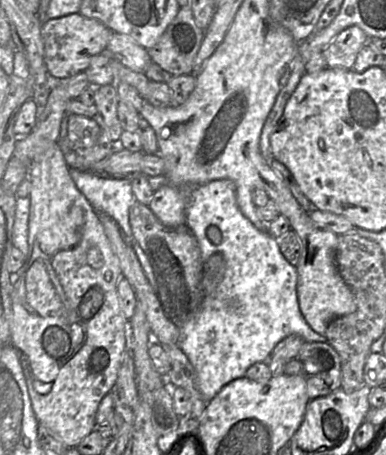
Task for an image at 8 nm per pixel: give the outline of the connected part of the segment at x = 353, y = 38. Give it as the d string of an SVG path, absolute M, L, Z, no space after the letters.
M358 26L341 31L323 50L329 68L352 69L360 49L369 42L369 37Z

